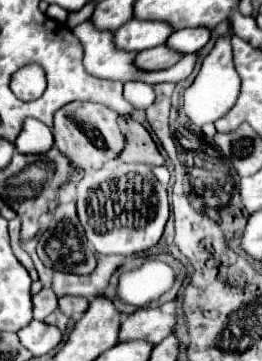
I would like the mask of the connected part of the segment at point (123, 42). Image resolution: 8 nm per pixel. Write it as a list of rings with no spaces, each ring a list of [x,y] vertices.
[[[131,19],[123,27],[115,31],[117,47],[125,51],[143,51],[149,47],[157,47],[169,39],[175,29],[167,21],[145,21]]]

